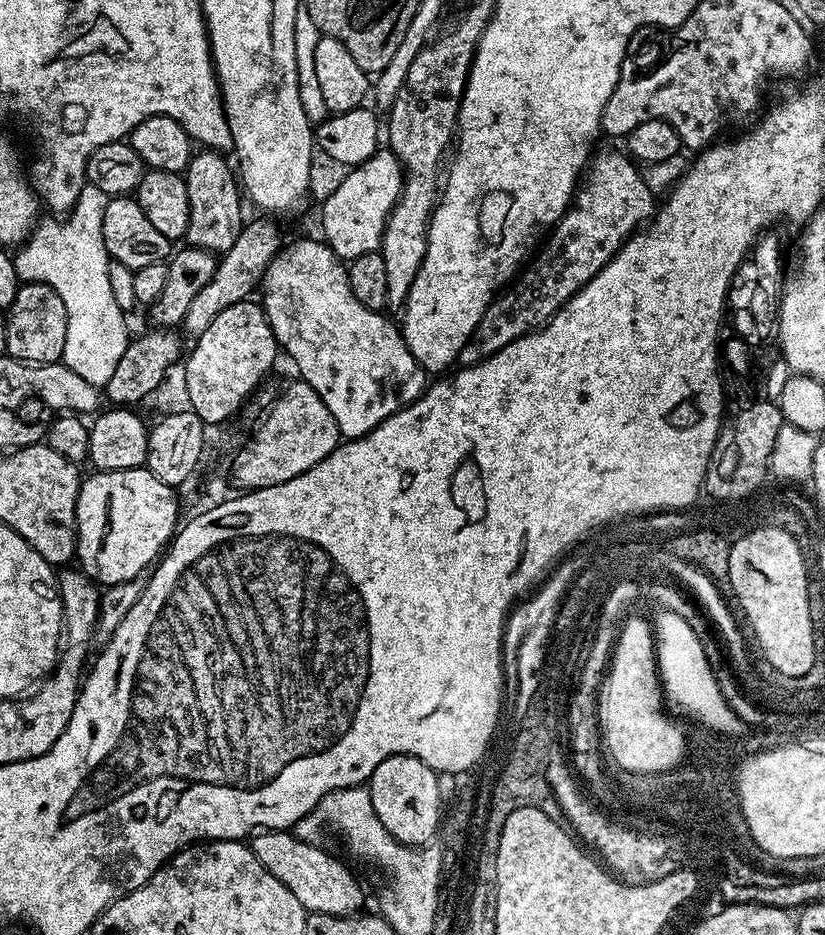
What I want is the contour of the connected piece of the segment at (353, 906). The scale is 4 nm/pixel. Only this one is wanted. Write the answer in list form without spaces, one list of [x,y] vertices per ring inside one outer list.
[[[260,830],[251,837],[252,853],[302,902],[305,913],[321,912],[331,916],[350,916],[361,911],[364,904],[364,888],[352,877],[347,866],[312,840],[302,840],[288,830]]]

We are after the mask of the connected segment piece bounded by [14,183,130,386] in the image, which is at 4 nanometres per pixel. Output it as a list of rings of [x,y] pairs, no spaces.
[[[85,183],[82,194],[78,194],[78,202],[71,208],[66,218],[41,219],[32,229],[31,236],[15,253],[17,277],[25,284],[45,284],[62,298],[62,306],[66,306],[66,346],[62,362],[78,378],[86,378],[86,382],[97,386],[105,386],[113,377],[122,354],[125,353],[130,341],[128,324],[124,321],[126,312],[114,302],[110,288],[108,264],[110,257],[102,238],[102,214],[106,214],[106,206],[110,197],[92,184]]]

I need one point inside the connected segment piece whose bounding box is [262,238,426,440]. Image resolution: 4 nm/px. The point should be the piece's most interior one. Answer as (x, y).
(354, 358)

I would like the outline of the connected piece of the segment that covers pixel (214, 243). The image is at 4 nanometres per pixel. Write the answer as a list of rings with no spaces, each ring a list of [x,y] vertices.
[[[216,150],[197,151],[183,173],[186,195],[190,197],[187,243],[193,248],[201,248],[213,254],[223,254],[230,250],[230,246],[238,242],[238,234],[246,223],[244,212],[240,209],[242,192],[238,187],[237,173],[233,165],[228,165],[220,156],[223,155]]]

